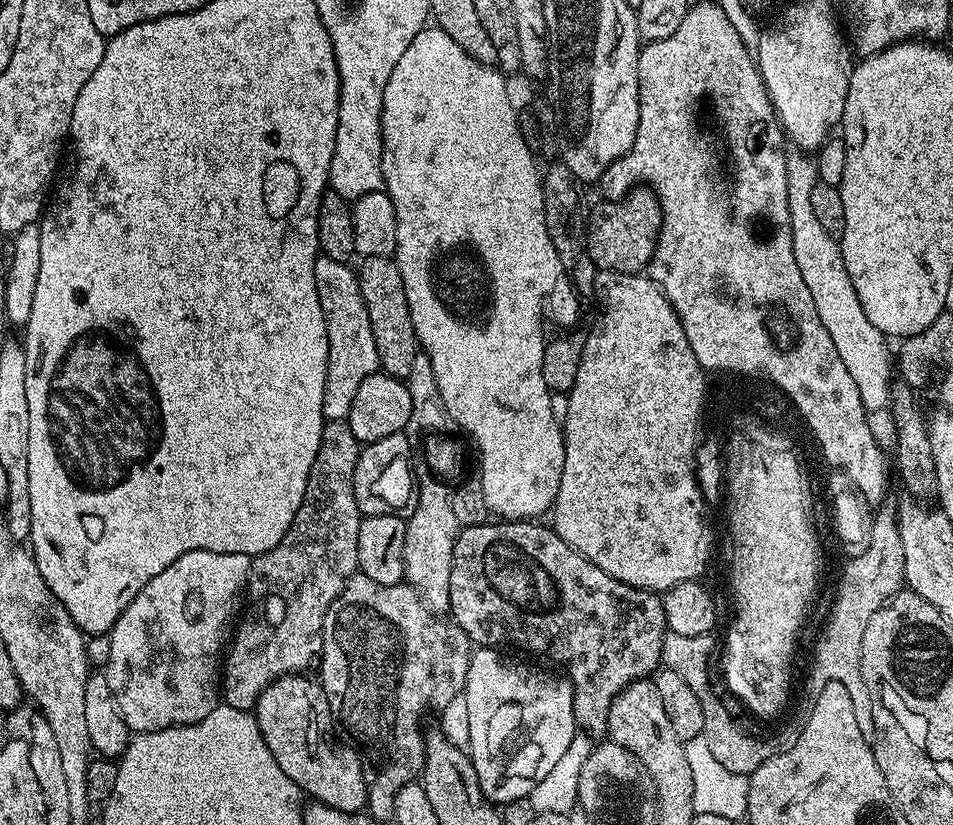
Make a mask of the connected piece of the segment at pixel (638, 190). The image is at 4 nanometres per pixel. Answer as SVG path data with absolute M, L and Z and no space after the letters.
M647 186L633 187L633 192L619 200L604 200L586 216L584 246L587 259L593 260L600 272L640 274L648 267L656 249L662 226L662 210L656 193Z

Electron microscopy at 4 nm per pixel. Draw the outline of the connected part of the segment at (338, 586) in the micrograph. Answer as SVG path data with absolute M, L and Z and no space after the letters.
M343 420L327 421L314 466L310 466L302 506L298 506L298 514L294 514L290 530L286 530L278 546L263 552L261 556L251 557L246 600L252 603L252 616L239 621L234 639L227 649L220 682L223 703L243 712L255 709L262 690L276 677L303 673L319 661L324 645L326 614L346 582L358 572L358 530L362 514L354 498L354 466L358 466L361 447L360 440L354 438L354 430L350 430L348 423Z

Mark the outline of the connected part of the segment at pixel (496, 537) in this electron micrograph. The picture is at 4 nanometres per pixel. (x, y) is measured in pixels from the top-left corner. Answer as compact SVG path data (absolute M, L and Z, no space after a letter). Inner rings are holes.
M514 520L465 527L456 537L450 576L450 604L451 619L468 635L473 645L500 648L507 640L513 640L522 651L533 652L536 656L548 655L554 663L561 664L567 679L572 681L577 725L593 738L607 737L610 706L614 698L618 698L618 694L622 694L622 690L634 681L651 677L662 664L662 642L668 627L663 599L655 592L623 584L598 570L594 562L575 552L569 544L562 542L562 538L558 538L551 527L544 525L543 528L540 522ZM584 608L642 608L644 630L642 642L638 642L638 652L620 650L620 658L608 658L614 650L610 650L610 642L602 642L602 630L590 630L592 624L588 624L590 620Z

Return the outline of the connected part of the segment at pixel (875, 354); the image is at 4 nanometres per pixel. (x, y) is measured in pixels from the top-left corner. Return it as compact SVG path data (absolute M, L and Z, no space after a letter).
M789 159L788 201L792 215L794 258L798 262L798 270L802 270L810 295L814 297L814 306L818 306L818 318L822 318L822 326L830 330L830 338L834 338L834 346L838 346L838 354L842 362L846 362L846 370L850 370L850 378L854 378L858 394L862 394L865 409L875 414L879 408L884 410L889 407L894 383L894 356L888 353L889 341L884 333L866 318L866 310L862 310L862 302L858 302L854 282L850 282L850 274L840 253L839 239L829 234L826 226L822 226L814 215L810 190L814 190L816 183L816 166L811 159Z

